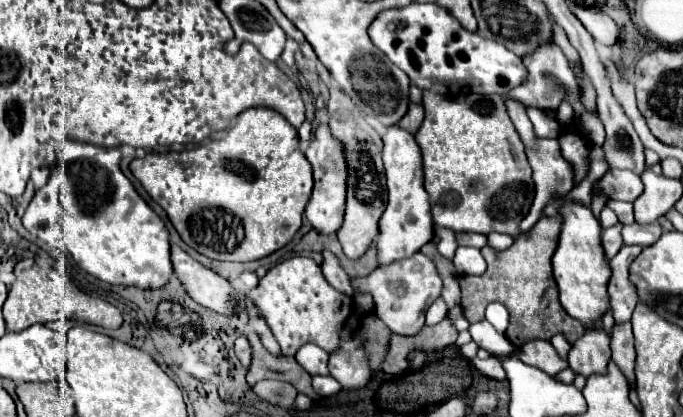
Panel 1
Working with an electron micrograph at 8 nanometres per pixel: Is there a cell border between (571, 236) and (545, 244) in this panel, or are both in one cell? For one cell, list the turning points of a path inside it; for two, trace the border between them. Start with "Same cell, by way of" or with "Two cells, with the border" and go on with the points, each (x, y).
Two cells, with the border (559, 215), (561, 217), (561, 233), (552, 259), (553, 274), (559, 289), (560, 303), (566, 310), (566, 313), (575, 319)

